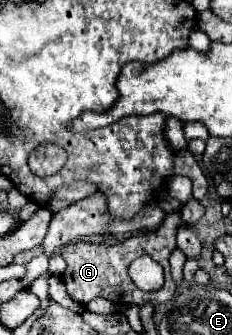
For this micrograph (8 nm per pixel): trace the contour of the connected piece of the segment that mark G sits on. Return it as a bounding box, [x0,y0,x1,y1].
[60,211,182,305]

